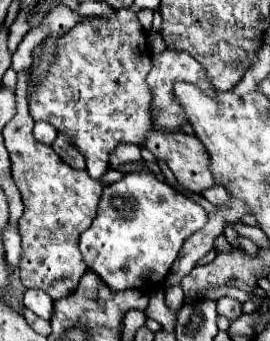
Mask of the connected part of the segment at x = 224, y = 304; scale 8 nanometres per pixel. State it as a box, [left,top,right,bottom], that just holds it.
[218,297,242,321]

